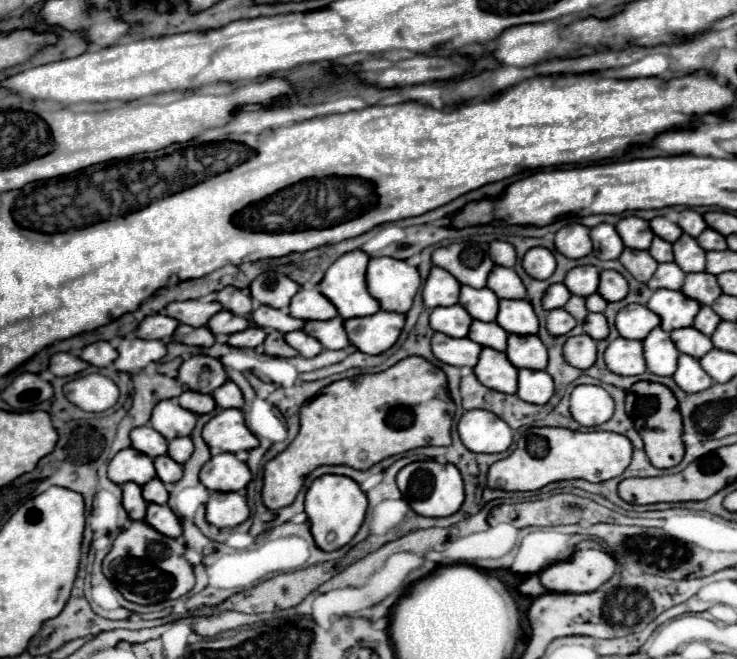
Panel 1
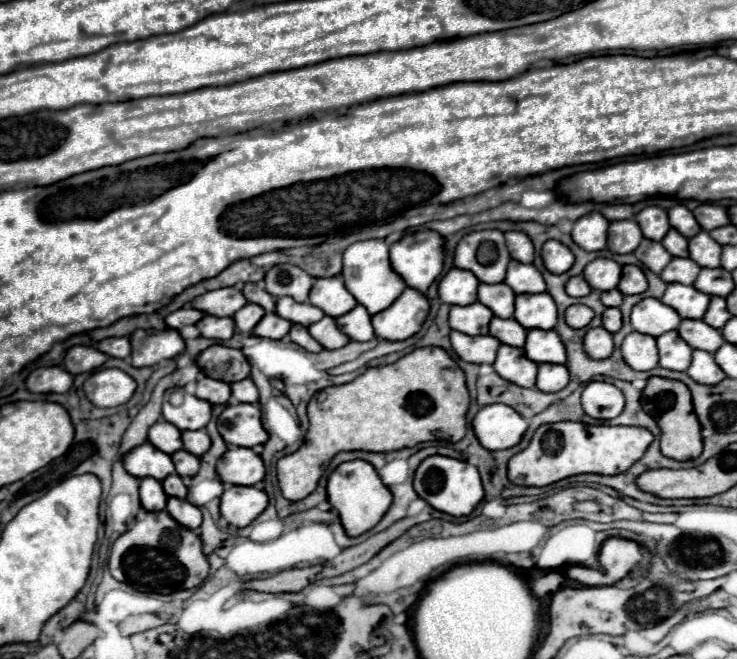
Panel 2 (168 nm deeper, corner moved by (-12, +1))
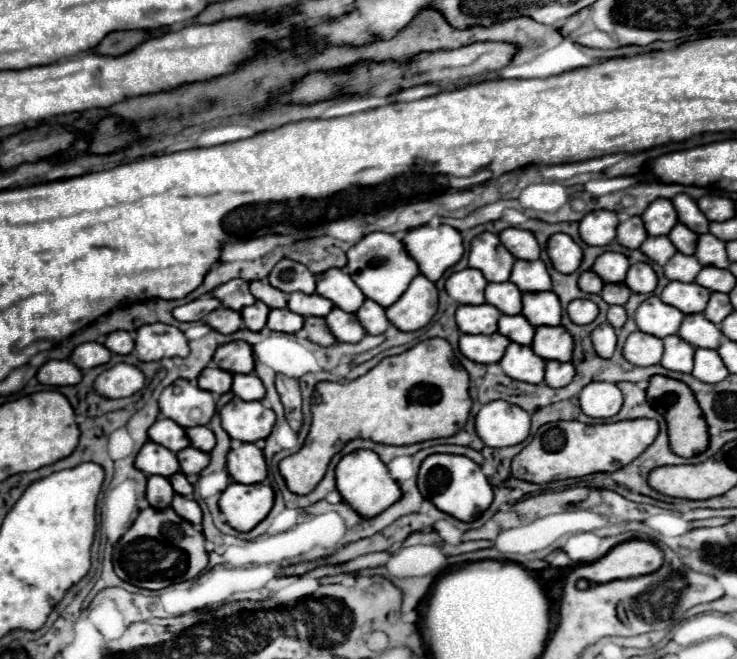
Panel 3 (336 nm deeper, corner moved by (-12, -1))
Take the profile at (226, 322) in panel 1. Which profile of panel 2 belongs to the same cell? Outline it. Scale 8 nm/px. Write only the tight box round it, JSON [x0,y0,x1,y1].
[232,303,264,335]

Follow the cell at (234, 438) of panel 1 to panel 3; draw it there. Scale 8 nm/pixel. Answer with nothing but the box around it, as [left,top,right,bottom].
[220,401,276,443]

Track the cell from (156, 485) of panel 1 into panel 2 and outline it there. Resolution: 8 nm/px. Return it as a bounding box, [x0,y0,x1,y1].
[162,473,186,499]

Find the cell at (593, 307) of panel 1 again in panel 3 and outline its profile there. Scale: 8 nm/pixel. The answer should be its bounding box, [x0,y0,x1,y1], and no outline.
[602,283,632,305]

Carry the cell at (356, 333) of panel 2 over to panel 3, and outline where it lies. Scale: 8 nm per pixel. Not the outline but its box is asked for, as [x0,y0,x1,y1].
[358,299,390,335]

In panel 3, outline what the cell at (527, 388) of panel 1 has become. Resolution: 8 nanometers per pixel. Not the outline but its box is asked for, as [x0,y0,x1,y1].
[544,361,574,387]

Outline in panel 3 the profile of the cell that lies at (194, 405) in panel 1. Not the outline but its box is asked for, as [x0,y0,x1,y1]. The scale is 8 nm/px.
[198,367,232,395]

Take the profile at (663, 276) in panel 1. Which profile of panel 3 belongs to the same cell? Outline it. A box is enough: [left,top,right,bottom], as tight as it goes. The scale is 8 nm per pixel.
[664,253,702,283]

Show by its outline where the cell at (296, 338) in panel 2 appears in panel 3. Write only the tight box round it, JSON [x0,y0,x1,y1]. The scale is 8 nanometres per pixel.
[302,317,336,347]

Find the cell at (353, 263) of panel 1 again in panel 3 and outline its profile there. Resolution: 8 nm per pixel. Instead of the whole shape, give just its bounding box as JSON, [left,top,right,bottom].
[346,231,420,307]

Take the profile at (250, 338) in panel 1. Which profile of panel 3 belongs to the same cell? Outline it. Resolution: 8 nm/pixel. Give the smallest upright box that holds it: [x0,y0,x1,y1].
[268,309,304,333]

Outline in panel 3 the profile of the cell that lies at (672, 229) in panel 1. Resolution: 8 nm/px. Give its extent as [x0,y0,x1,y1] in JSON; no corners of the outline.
[672,193,710,235]

